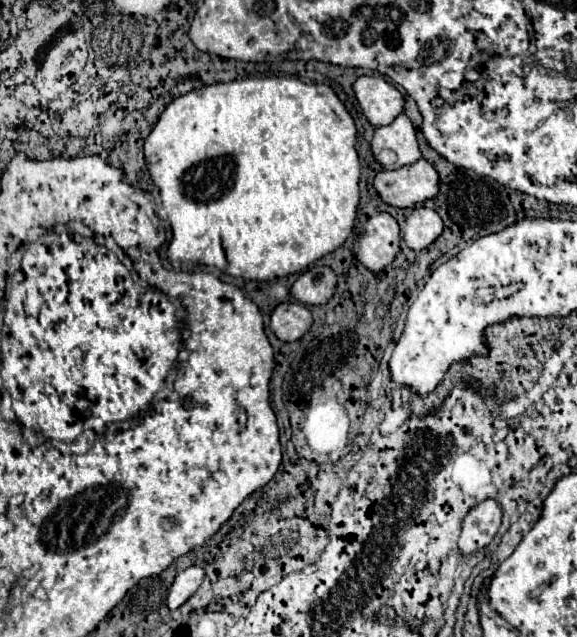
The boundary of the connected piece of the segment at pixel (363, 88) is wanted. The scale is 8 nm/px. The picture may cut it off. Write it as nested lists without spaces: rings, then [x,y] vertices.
[[[361,76],[353,84],[355,98],[373,126],[385,126],[403,112],[403,96],[383,76]]]

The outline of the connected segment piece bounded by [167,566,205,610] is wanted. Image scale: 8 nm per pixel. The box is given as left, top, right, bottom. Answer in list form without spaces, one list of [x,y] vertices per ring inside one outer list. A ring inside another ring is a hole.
[[[189,566],[187,570],[179,572],[175,576],[175,582],[173,582],[171,590],[169,590],[167,606],[171,610],[179,608],[199,588],[199,584],[203,582],[203,576],[205,576],[205,570],[201,566]]]

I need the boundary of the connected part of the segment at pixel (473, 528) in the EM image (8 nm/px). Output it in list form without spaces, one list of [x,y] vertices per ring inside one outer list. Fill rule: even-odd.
[[[487,498],[471,506],[461,524],[461,536],[459,536],[461,552],[471,554],[487,546],[497,534],[499,524],[501,524],[501,506],[495,498]]]

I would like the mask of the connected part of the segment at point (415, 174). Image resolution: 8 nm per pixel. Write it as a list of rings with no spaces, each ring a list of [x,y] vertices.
[[[421,158],[399,170],[377,172],[373,186],[385,204],[395,208],[413,208],[437,194],[439,176],[435,168]]]

